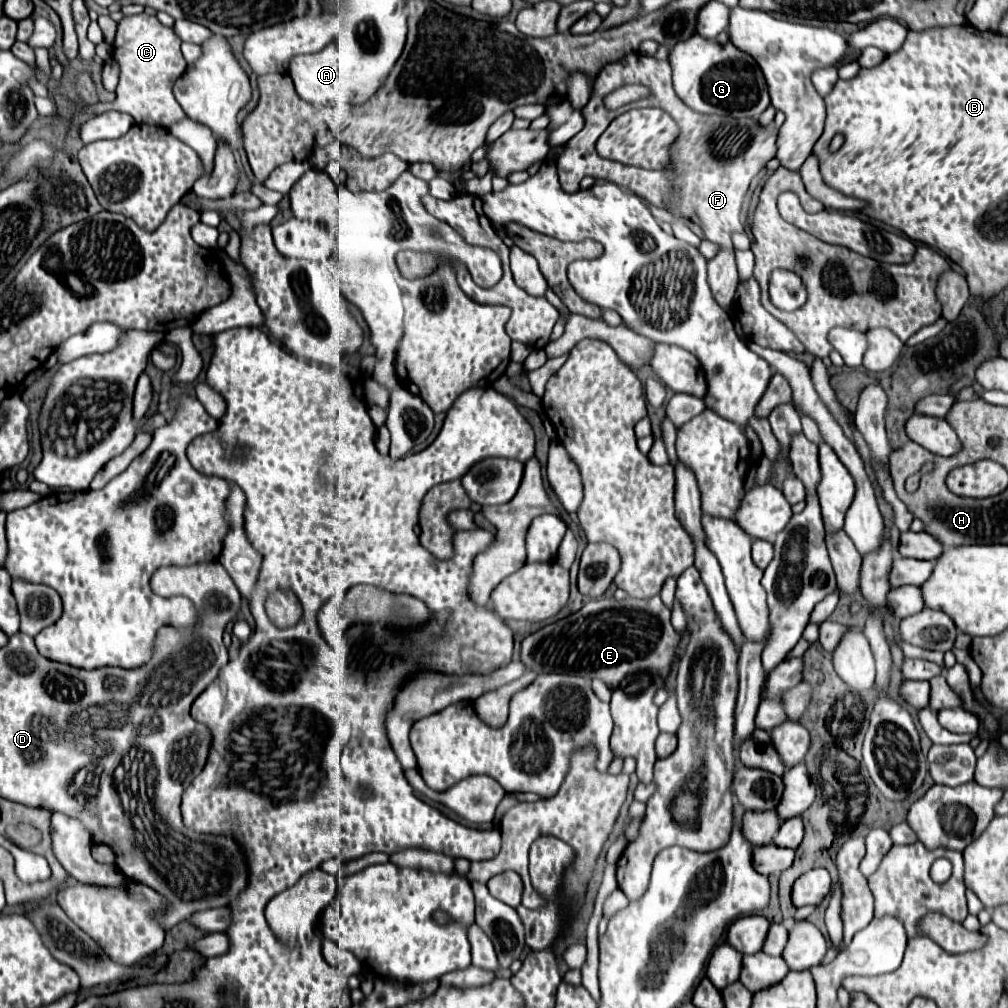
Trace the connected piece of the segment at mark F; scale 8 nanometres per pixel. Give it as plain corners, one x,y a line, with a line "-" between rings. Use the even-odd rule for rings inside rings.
626,54
622,60
606,64
600,74
594,80
594,88
590,94
588,104
584,106
584,118
586,126
582,128
580,134
570,138
564,144
562,154
558,156
558,176
560,184
566,192
576,192
578,184
584,176
592,178
602,178
608,182
614,182
618,186
624,186
626,190
642,196
646,202
654,206
654,200
662,200
662,206
668,208
666,204
668,198
672,198
676,192
676,212
682,214
684,218
692,220
698,224
704,232
704,238
718,244
720,252
714,256
714,260
708,262
708,280
710,288
714,288
714,294
718,296
718,304
722,308
730,308
736,286
740,284
738,278
738,268
734,260
734,244
732,244
732,234
734,232
744,232
744,226
740,222
740,212
742,212
742,202
748,192
748,186
752,178
766,166
768,160
776,156
774,140
776,140
776,128
772,126
762,126
754,118
742,118
734,120
732,116
714,116
714,114
700,114
690,110
674,92
672,88
672,78
670,78
670,62
650,58
650,56
640,56
640,54
-
624,84
642,84
650,90
646,98
640,98
636,102
630,102
618,110
606,110
602,104
602,98
624,86
-
644,106
658,106
664,112
668,112
674,122
680,128
678,140
674,142
674,174
672,172
652,172
636,166
622,166
612,160
604,160
596,154
596,140
598,136
608,128
612,118
616,118
620,112
626,112
630,108
644,108

